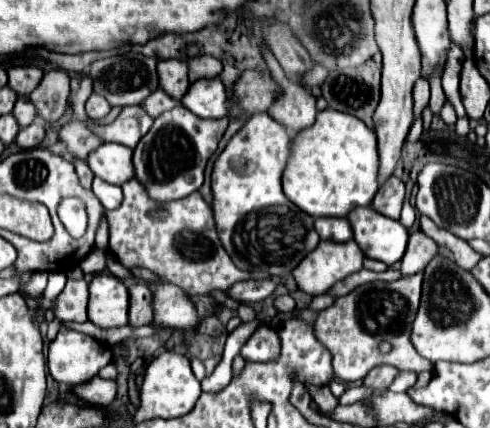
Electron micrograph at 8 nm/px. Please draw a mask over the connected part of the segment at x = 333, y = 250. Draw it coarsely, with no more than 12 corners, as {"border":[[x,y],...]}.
{"border":[[321,240],[291,274],[319,296],[363,268],[353,240]]}

